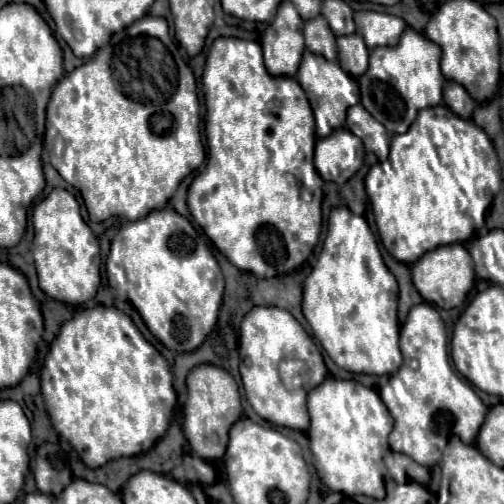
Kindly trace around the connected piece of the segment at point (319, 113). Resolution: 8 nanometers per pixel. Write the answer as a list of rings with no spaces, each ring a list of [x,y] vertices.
[[[311,51],[303,53],[299,71],[297,71],[297,81],[307,93],[307,99],[311,103],[313,115],[315,115],[315,127],[317,127],[317,137],[327,137],[333,129],[339,129],[345,125],[345,115],[347,109],[359,103],[359,85],[357,79],[351,79],[337,63],[327,61],[321,55],[315,55]]]

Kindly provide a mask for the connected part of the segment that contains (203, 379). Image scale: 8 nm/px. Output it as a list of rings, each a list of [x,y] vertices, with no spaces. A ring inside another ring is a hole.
[[[203,363],[189,371],[187,393],[183,431],[191,449],[205,461],[221,459],[229,443],[229,429],[241,417],[241,397],[235,379],[225,369]]]

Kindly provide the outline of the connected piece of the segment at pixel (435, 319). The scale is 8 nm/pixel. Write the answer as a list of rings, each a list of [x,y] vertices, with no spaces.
[[[429,303],[415,305],[409,311],[409,317],[401,327],[401,331],[403,333],[400,333],[399,345],[403,365],[393,377],[389,377],[389,383],[379,391],[383,403],[387,405],[394,419],[394,427],[388,442],[393,451],[405,453],[417,463],[432,467],[435,463],[439,463],[448,443],[451,415],[455,417],[454,435],[463,443],[475,443],[475,437],[483,425],[487,407],[473,391],[473,387],[463,379],[459,379],[451,369],[449,355],[447,355],[445,325],[439,313]]]

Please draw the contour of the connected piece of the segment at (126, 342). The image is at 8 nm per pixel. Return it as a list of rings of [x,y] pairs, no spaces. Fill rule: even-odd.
[[[105,305],[80,310],[73,319],[61,325],[40,371],[40,383],[55,431],[71,443],[83,463],[91,469],[101,467],[111,459],[133,457],[149,451],[167,431],[177,401],[169,363],[165,361],[163,365],[159,351],[143,339],[131,317]],[[133,353],[143,359],[143,365],[137,365],[137,357]]]

